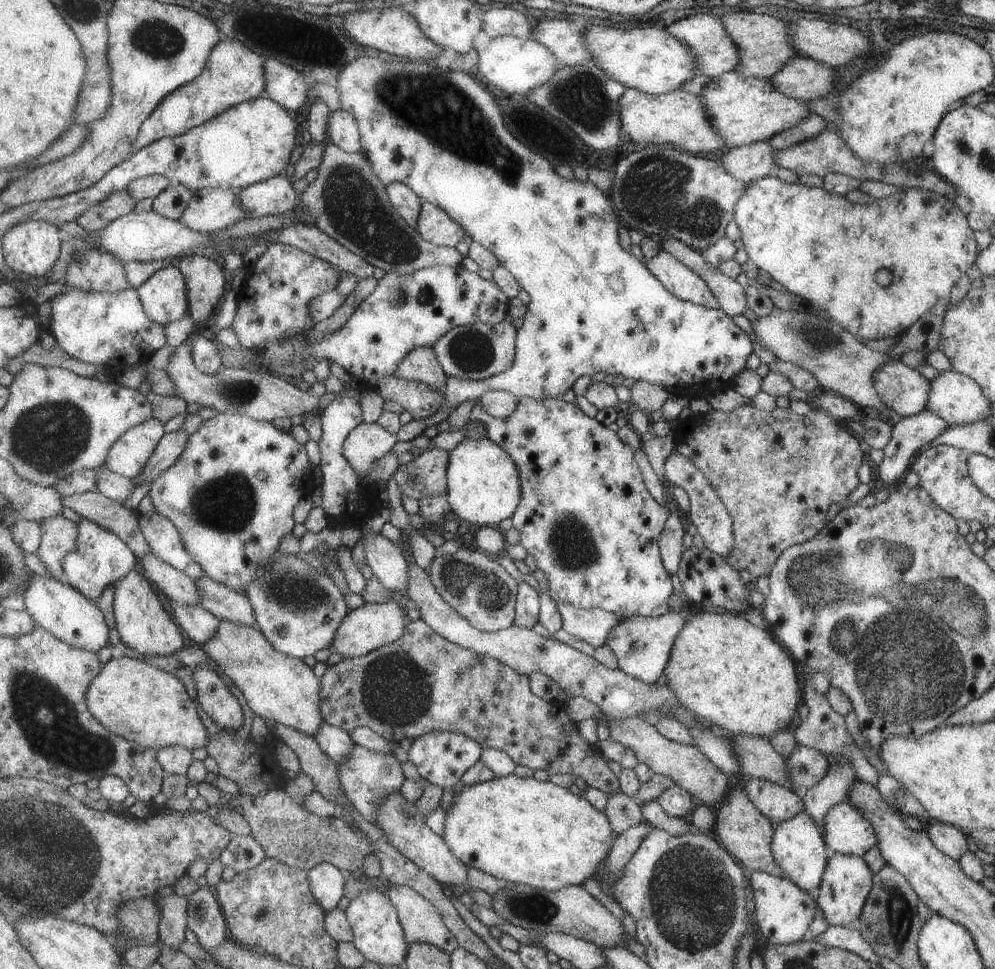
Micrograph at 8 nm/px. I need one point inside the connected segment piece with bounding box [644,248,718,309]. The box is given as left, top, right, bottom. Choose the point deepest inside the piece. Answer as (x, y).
(679, 280)

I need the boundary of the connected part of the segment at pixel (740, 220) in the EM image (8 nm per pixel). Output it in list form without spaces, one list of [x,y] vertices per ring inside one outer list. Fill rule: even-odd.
[[[767,176],[761,179],[755,179],[746,184],[743,194],[734,204],[732,219],[740,230],[740,239],[748,258],[754,263],[758,270],[766,272],[773,281],[781,283],[785,290],[798,295],[804,301],[807,301],[807,308],[812,312],[818,313],[824,310],[828,317],[835,321],[841,328],[844,328],[854,337],[865,338],[865,340],[879,340],[880,338],[893,338],[902,335],[921,314],[925,314],[933,304],[937,303],[943,296],[949,297],[951,286],[955,280],[959,280],[963,274],[969,272],[971,265],[976,264],[978,249],[974,240],[974,232],[969,228],[965,215],[959,211],[959,208],[947,200],[945,196],[939,196],[930,191],[915,189],[914,187],[905,187],[898,189],[895,194],[887,198],[874,199],[866,205],[849,202],[844,196],[834,195],[827,192],[823,187],[809,187],[797,183],[786,183],[777,177]],[[877,270],[889,270],[893,274],[891,284],[879,286],[875,282],[875,272]]]

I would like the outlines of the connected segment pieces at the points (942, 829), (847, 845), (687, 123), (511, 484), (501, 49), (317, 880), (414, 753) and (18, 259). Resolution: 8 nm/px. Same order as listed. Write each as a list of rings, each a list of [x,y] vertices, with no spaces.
[[[929,821],[925,830],[931,843],[945,856],[957,861],[961,854],[968,851],[966,834],[955,826]]]
[[[846,799],[827,810],[823,816],[825,846],[839,854],[851,854],[862,857],[872,846],[877,845],[875,830],[859,810]]]
[[[626,88],[618,98],[618,117],[620,130],[629,135],[633,142],[644,142],[647,145],[662,143],[664,146],[681,148],[692,155],[707,154],[717,149],[724,149],[722,139],[716,131],[710,127],[706,112],[699,97],[686,93],[680,89],[668,93],[659,93],[657,96],[648,95],[632,88]]]
[[[468,438],[451,452],[446,496],[463,521],[480,528],[498,527],[502,520],[512,519],[522,502],[522,476],[515,460],[498,443],[489,438]]]
[[[513,35],[495,37],[488,46],[479,51],[480,59],[476,74],[485,82],[491,82],[507,94],[527,94],[549,80],[555,70],[563,66],[544,46],[535,39],[524,39]]]
[[[323,862],[307,871],[313,894],[326,912],[331,912],[339,906],[345,896],[347,873],[338,866]]]
[[[431,732],[413,741],[408,751],[410,762],[419,770],[419,774],[431,784],[443,788],[461,787],[463,774],[482,760],[483,746],[471,740],[465,734],[457,732]]]
[[[45,220],[25,222],[5,234],[5,260],[9,268],[15,272],[35,278],[45,277],[56,267],[57,261],[62,256],[62,245],[59,228],[55,223],[45,222]]]

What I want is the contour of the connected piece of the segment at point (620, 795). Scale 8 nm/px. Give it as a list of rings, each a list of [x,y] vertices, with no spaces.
[[[619,788],[615,794],[607,797],[603,814],[615,835],[643,820],[640,808],[632,800],[631,794],[622,792]]]

